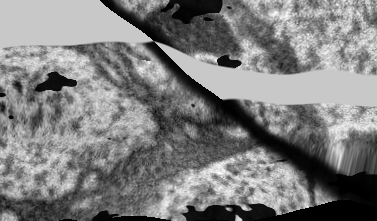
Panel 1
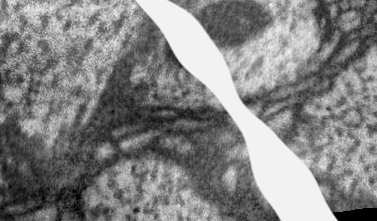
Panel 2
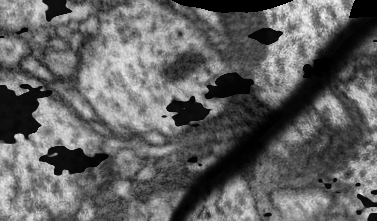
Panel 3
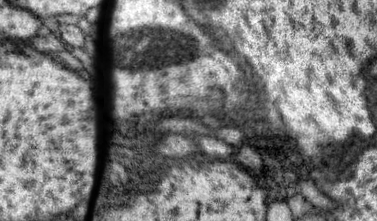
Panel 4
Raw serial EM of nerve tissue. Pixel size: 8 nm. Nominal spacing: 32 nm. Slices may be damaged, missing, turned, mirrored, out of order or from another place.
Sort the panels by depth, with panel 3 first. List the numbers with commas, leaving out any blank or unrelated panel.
3, 2, 4, 1

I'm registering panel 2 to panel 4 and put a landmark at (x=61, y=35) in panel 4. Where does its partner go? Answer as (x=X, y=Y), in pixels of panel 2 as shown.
(x=363, y=19)

